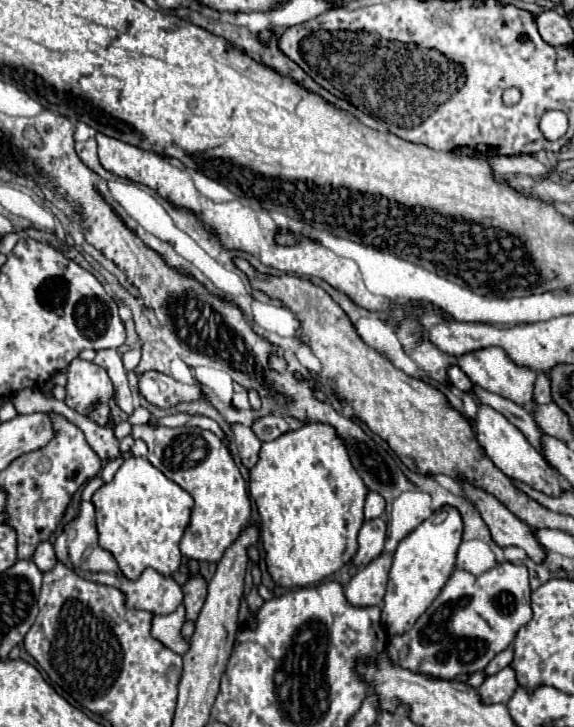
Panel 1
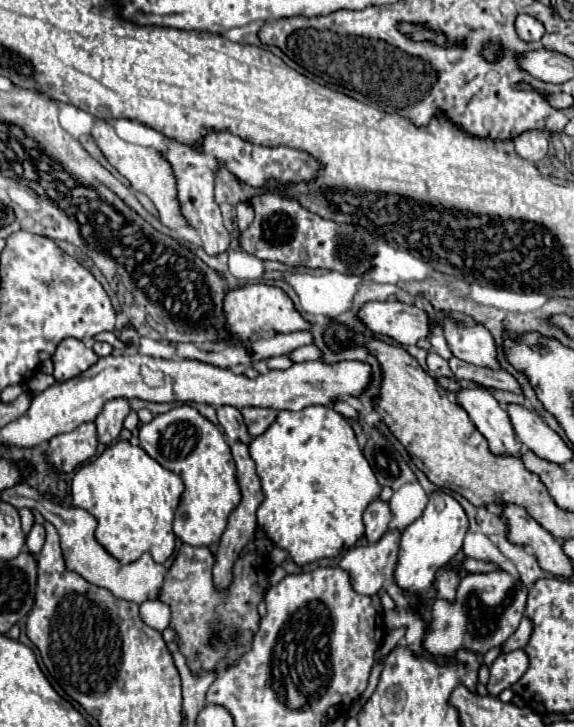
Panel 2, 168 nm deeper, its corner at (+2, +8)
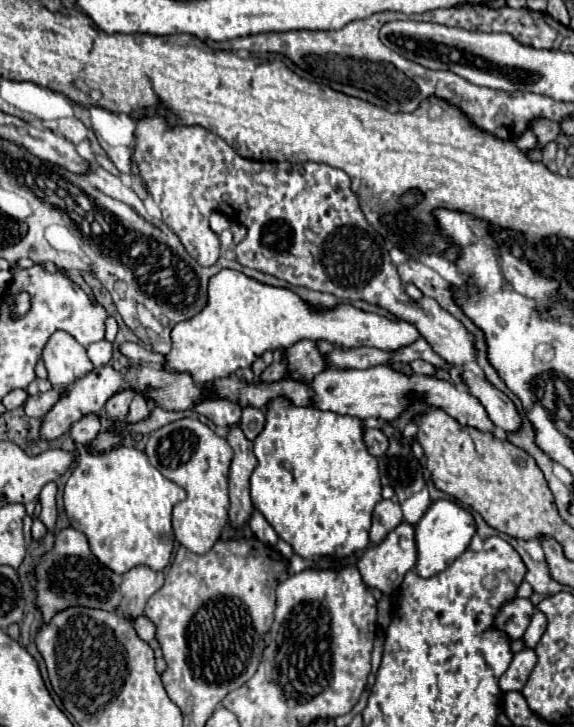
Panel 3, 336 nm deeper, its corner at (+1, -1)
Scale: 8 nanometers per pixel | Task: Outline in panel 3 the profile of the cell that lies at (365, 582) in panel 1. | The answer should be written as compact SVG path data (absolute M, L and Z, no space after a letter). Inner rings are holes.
M399 524L395 530L389 532L389 536L373 546L373 548L367 548L355 562L355 568L361 572L361 578L365 582L367 588L379 588L381 592L385 594L393 594L399 590L399 584L403 580L403 576L415 566L415 560L417 560L417 548L415 548L415 540L413 540L413 526L411 524ZM391 572L397 572L397 578L391 580Z

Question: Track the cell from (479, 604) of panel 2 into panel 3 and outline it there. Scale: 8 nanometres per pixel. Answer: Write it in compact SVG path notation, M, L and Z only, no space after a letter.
M513 598L499 608L493 620L493 628L503 632L509 640L519 640L529 626L535 606L527 598Z

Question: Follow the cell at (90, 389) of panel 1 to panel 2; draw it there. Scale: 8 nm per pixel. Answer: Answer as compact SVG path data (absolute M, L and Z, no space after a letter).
M64 339L60 341L60 345L56 347L54 355L52 355L52 363L54 363L54 377L56 381L64 381L64 379L72 379L76 375L80 375L82 371L86 371L88 367L92 367L92 363L96 363L98 355L84 345L78 339Z

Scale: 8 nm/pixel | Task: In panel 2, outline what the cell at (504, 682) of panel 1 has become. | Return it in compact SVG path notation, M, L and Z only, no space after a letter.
M524 649L502 653L490 667L490 681L486 685L490 695L500 695L502 689L512 687L528 669L528 655Z

